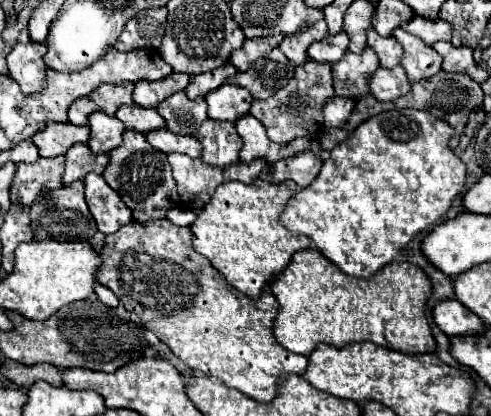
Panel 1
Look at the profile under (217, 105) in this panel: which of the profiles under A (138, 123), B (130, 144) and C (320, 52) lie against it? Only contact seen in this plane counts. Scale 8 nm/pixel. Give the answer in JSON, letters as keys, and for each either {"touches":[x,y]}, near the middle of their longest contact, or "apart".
{"A":"apart","B":"apart","C":"apart"}

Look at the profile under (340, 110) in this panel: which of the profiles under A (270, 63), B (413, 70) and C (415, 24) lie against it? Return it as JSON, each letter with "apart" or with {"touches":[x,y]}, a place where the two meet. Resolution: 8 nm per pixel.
{"A":"apart","B":"apart","C":"apart"}

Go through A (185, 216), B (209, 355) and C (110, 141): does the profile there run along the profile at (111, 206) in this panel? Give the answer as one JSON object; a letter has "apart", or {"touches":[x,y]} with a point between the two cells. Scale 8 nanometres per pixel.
{"A":"apart","B":{"touches":[119,228]},"C":"apart"}

